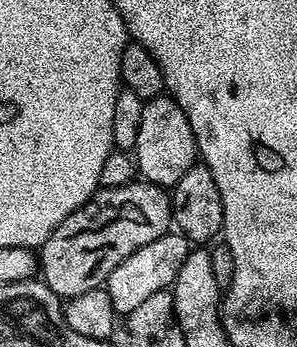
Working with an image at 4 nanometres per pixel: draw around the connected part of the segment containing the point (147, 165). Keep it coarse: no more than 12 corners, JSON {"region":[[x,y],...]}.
{"region":[[167,94],[149,99],[139,178],[171,189],[197,166],[194,129]]}

